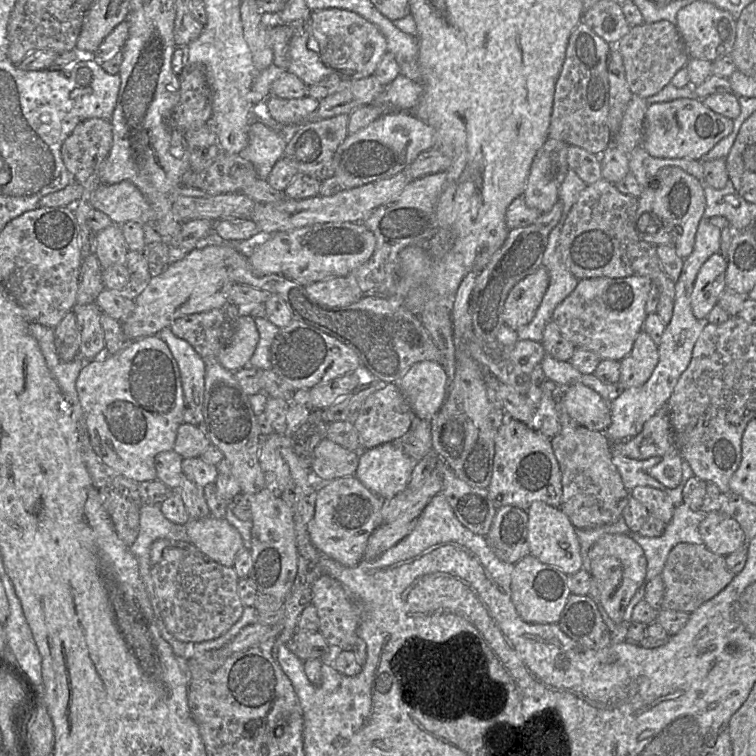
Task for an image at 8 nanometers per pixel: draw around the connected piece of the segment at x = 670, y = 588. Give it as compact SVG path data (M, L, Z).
M679 543L672 548L660 573L664 583L662 608L691 614L704 602L721 592L735 576L727 567L725 557L712 553L704 544Z

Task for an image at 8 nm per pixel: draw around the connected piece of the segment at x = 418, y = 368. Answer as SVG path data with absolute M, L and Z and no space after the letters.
M440 362L413 364L397 384L415 418L430 421L447 396L447 374Z

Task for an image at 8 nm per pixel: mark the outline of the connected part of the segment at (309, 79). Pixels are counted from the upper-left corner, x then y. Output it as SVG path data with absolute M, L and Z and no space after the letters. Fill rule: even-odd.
M329 8L329 9L323 9L318 11L312 11L309 13L308 16L306 16L304 19L300 20L299 22L292 22L291 24L287 24L287 25L292 25L292 29L293 29L293 35L289 42L289 50L288 50L289 65L288 65L287 72L297 76L307 86L318 84L321 80L323 80L325 77L331 74L335 74L339 76L341 80L358 80L358 79L369 77L374 73L380 60L387 52L387 42L383 34L380 32L380 30L374 24L372 24L371 22L364 19L362 16L352 11L342 10L337 8Z

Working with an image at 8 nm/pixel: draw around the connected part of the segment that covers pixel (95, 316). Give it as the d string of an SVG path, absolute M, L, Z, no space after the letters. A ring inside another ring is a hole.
M97 304L75 305L73 310L79 333L79 355L85 361L95 359L105 348L104 333L100 323L102 311Z

